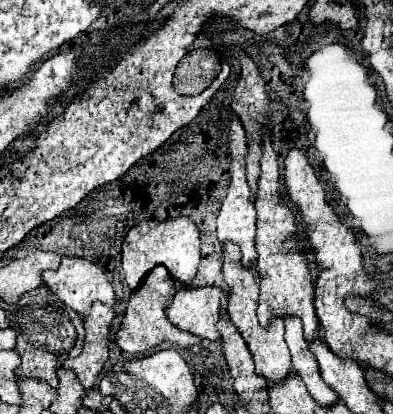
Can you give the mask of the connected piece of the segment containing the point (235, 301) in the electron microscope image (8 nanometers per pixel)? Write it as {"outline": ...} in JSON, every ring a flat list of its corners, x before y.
{"outline":[[231,241,223,243,223,279,229,285,229,297,227,297,227,313,231,323,239,329,241,337,245,339,249,353,253,355,255,367,259,371,259,375,265,375,267,379,283,379,287,377,287,373,291,371,291,357,289,357,289,349,287,343,283,339,283,321,277,317,271,319,271,323,267,327,263,327,257,319,257,301,259,301,259,293,257,293,257,283,253,279,253,273,249,267,245,267,241,263,241,251,239,247,235,247]]}

